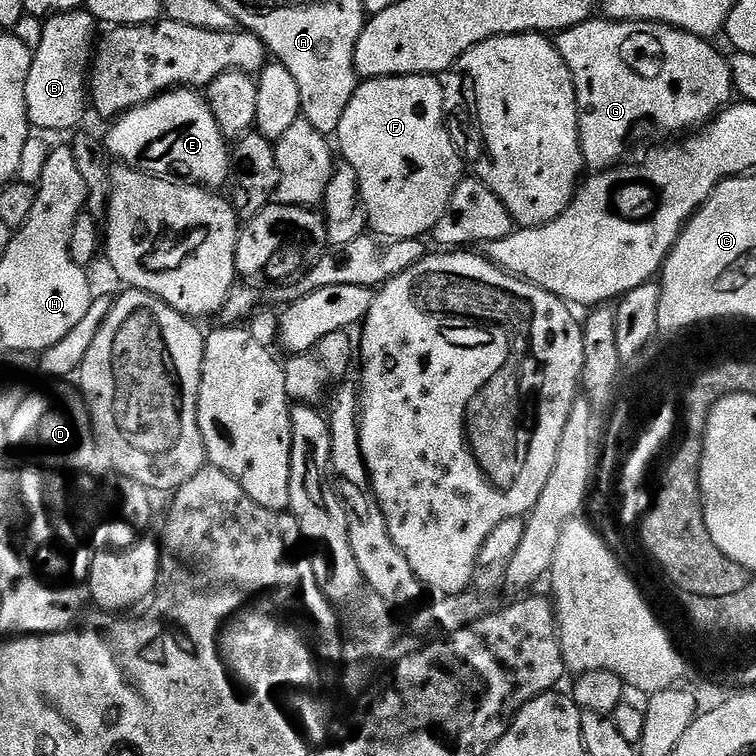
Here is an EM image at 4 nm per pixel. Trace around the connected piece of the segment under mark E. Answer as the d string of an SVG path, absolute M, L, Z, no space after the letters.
M174 88L115 117L111 121L112 129L109 130L108 142L106 141L107 155L112 158L117 156L121 165L139 168L142 172L164 174L167 173L167 168L173 168L177 177L187 178L212 190L219 189L219 184L227 185L230 180L230 144L215 120L209 101L200 95L199 91L191 88Z

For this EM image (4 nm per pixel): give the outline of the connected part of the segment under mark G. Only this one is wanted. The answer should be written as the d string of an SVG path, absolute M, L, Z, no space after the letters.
M593 18L559 33L554 43L576 84L576 105L580 108L580 149L585 165L592 170L617 167L627 157L624 155L628 152L628 143L636 131L644 136L687 133L715 120L734 100L729 57L716 52L712 45L715 43L705 37L671 28L668 24Z

